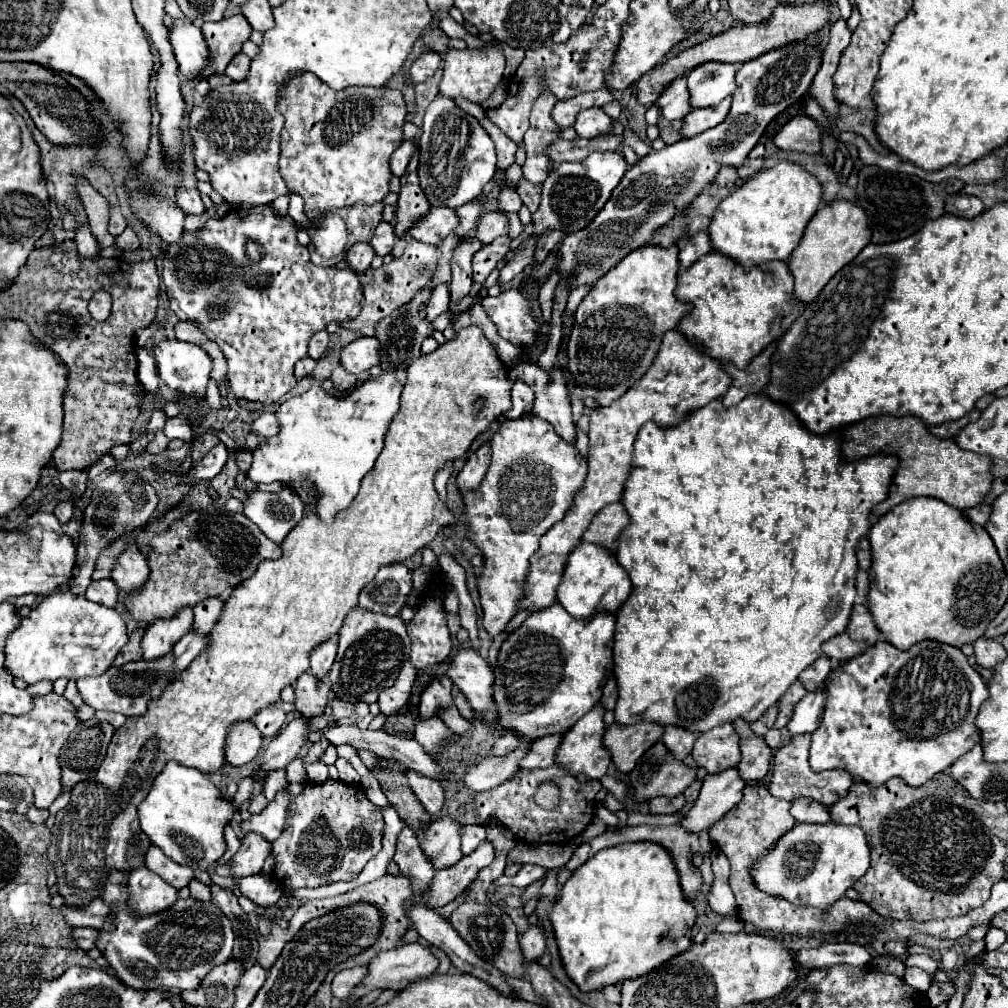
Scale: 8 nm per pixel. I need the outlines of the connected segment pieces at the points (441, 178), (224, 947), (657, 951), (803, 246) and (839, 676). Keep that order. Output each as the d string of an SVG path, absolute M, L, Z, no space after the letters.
M437 94L435 100L427 106L425 118L423 118L423 128L421 128L421 138L419 138L419 178L423 192L429 200L431 206L447 206L447 208L459 208L467 202L471 202L475 196L481 194L481 188L493 178L495 174L495 144L489 138L489 134L483 130L477 118L471 114L465 114L461 108L455 106L451 98L445 98L443 94Z
M113 870L101 888L101 898L111 906L111 914L99 928L95 942L95 948L115 970L123 986L133 990L151 990L157 986L191 990L199 986L211 968L229 960L235 934L227 916L213 902L179 898L167 910L139 916L127 906L127 880L129 872Z
M631 842L601 850L577 868L563 884L557 902L549 912L549 920L567 976L581 992L597 992L611 984L619 986L625 980L641 978L679 956L683 950L689 950L693 946L691 928L695 924L695 908L685 900L675 864L671 862L671 856L663 852L663 846L653 842Z
M835 200L819 208L815 216L809 220L795 252L787 260L793 276L793 298L797 298L801 304L813 302L819 290L827 284L827 280L831 280L835 272L839 272L845 264L849 264L867 244L869 244L869 224L867 214L861 206L851 204L847 200Z
M881 640L859 658L845 662L829 674L825 712L811 740L811 770L841 768L875 788L883 786L889 778L901 778L909 786L923 786L977 744L979 732L975 730L975 716L983 700L987 700L987 684L979 672L969 666L959 648L925 640L901 652Z

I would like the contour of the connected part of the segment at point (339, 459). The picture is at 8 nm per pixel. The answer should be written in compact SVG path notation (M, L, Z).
M383 372L379 378L367 378L361 386L353 388L349 396L343 400L327 394L321 386L313 386L303 396L295 396L281 402L281 406L275 412L279 422L279 432L253 450L253 464L247 476L255 484L275 482L275 480L283 482L287 488L295 490L305 504L309 502L311 488L317 486L321 490L321 498L317 498L317 514L321 514L325 522L333 522L335 512L343 510L353 502L353 498L359 492L363 476L375 466L375 460L383 450L383 440L389 430L389 424L399 410L399 396L401 396L401 384L395 372Z

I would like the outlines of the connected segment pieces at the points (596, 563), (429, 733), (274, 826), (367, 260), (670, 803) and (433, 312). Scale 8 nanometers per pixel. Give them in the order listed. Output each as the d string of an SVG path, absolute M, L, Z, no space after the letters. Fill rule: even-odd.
M581 542L569 554L565 562L565 570L561 582L557 586L557 602L573 616L573 618L589 618L597 612L615 614L621 602L631 594L631 580L627 572L615 562L615 556L603 546Z
M435 716L415 722L415 740L429 752L443 746L443 740L451 736L451 730Z
M279 790L277 798L261 814L251 816L241 822L243 834L255 832L255 834L263 836L267 842L273 842L275 838L279 838L279 834L283 832L285 818L287 818L289 800L291 800L291 796L287 796L285 790Z
M359 242L359 244L351 246L351 248L347 250L347 254L345 254L345 260L347 260L347 264L349 264L347 270L351 270L351 272L357 274L357 276L365 274L365 270L369 268L373 256L375 256L373 248L371 248L369 244L365 244L365 242Z
M677 796L677 798L653 798L649 802L649 810L651 814L675 814L685 806L685 796Z
M439 284L433 288L431 298L427 302L427 308L425 308L427 320L433 322L439 314L443 314L447 310L449 310L449 288L447 288L447 284Z

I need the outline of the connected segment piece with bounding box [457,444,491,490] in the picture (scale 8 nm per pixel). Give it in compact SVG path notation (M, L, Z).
M483 444L475 454L471 454L463 470L457 474L459 490L475 490L475 486L479 486L479 482L483 480L483 474L487 472L489 464L491 464L491 450L487 444Z

